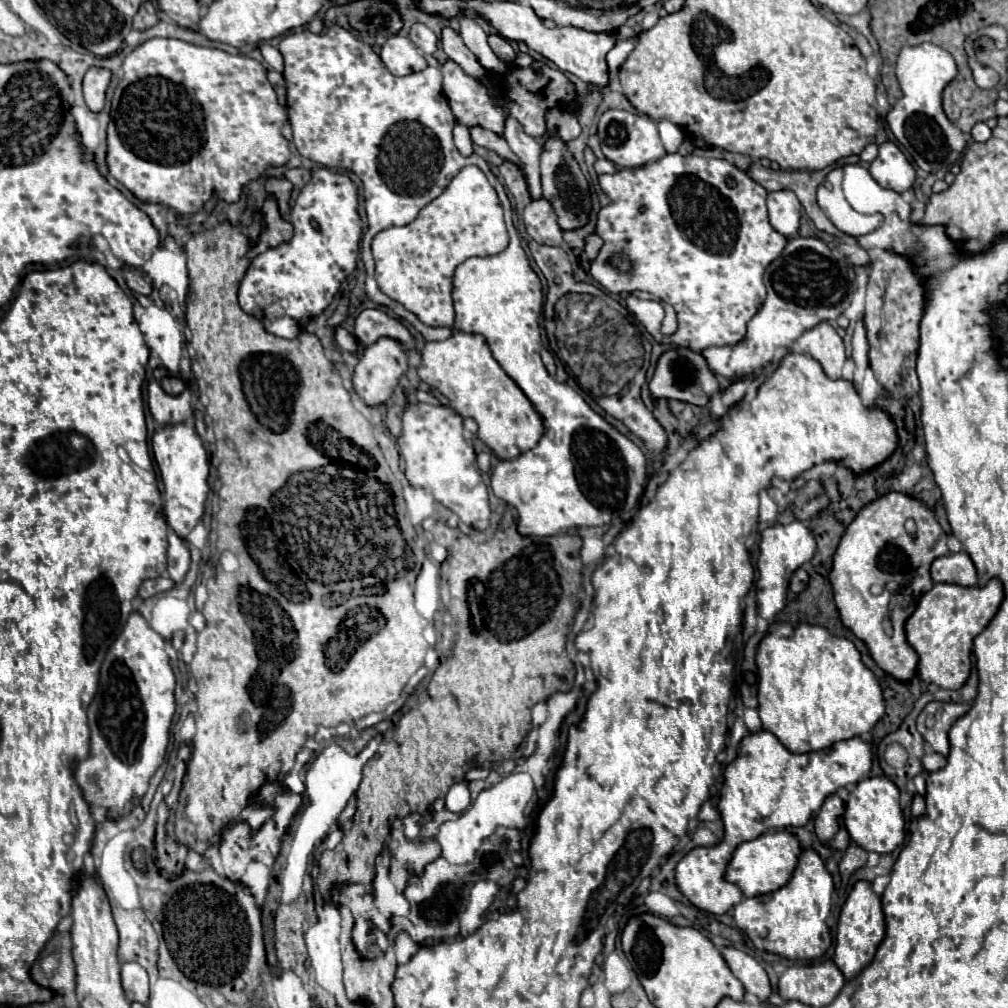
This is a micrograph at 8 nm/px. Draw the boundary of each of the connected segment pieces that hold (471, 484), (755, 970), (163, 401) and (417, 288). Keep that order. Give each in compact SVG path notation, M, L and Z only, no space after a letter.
M408 404L402 418L402 436L398 438L400 456L404 460L404 474L414 488L428 488L432 496L450 508L462 524L474 530L490 526L488 490L476 468L476 452L472 442L466 442L462 418L448 406Z
M722 948L722 956L728 962L732 974L744 984L746 992L758 996L762 1002L766 1002L770 998L772 988L770 988L766 970L752 956L748 956L736 948Z
M156 368L152 372L152 380L148 382L148 408L160 426L184 422L192 414L190 390L184 390L180 396L168 396L160 386L164 376L168 376L168 370Z
M466 166L462 172L448 184L448 188L432 200L414 222L400 228L388 228L382 230L374 242L372 242L372 254L376 262L376 282L380 290L400 302L406 310L416 314L426 326L452 326L455 312L452 298L452 276L454 268L468 260L470 256L492 256L506 248L508 244L508 232L502 218L502 206L494 192L494 188L488 184L486 176L480 168Z

